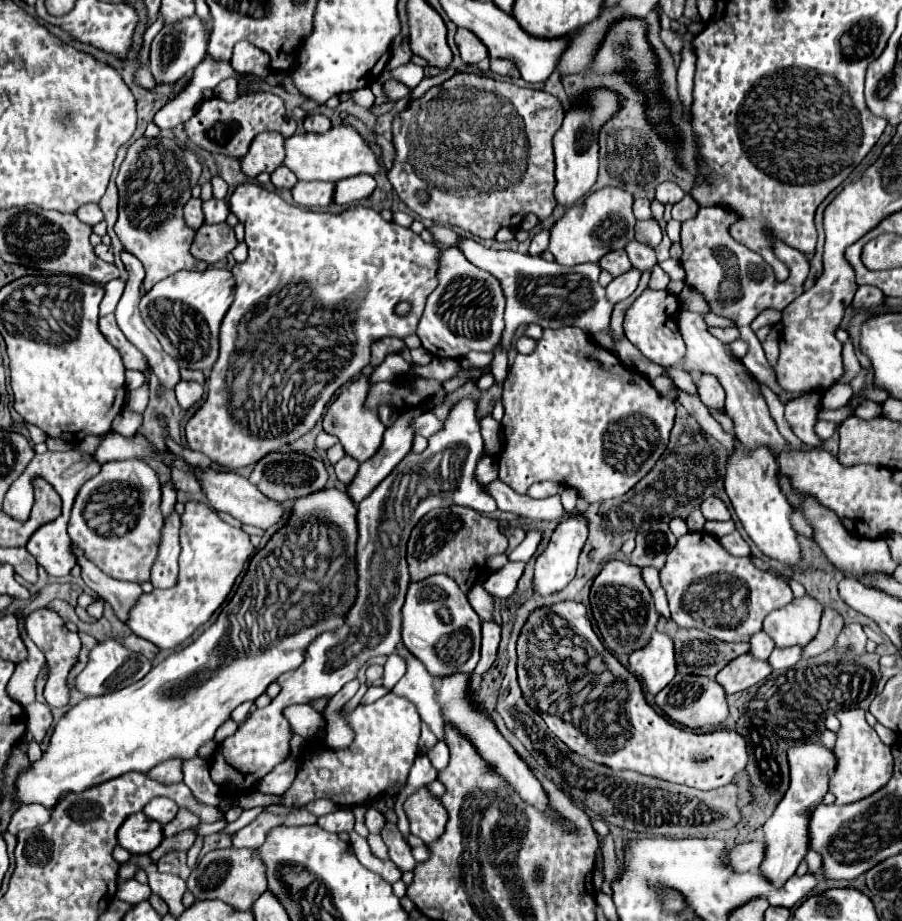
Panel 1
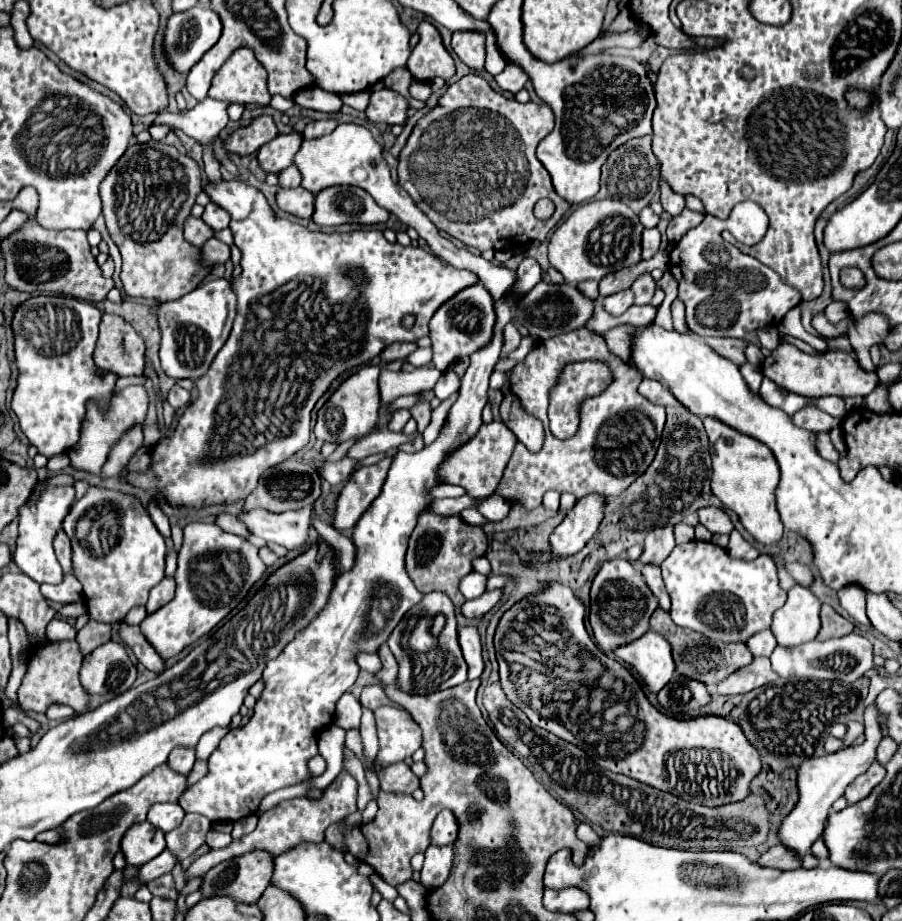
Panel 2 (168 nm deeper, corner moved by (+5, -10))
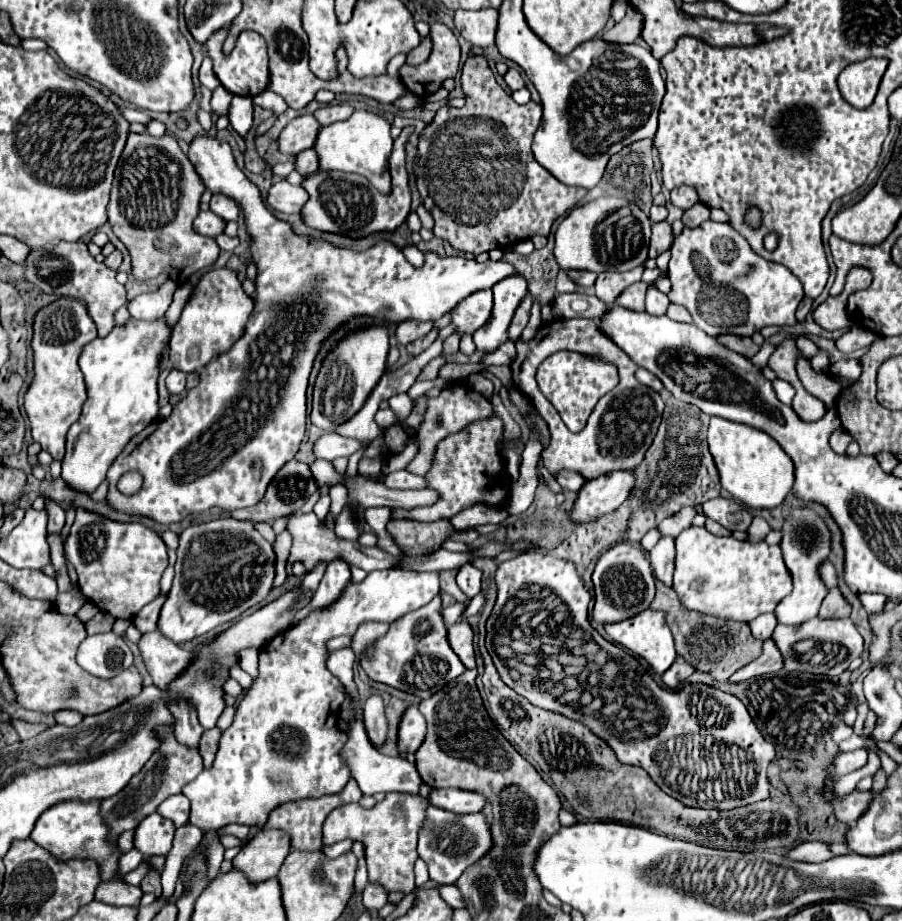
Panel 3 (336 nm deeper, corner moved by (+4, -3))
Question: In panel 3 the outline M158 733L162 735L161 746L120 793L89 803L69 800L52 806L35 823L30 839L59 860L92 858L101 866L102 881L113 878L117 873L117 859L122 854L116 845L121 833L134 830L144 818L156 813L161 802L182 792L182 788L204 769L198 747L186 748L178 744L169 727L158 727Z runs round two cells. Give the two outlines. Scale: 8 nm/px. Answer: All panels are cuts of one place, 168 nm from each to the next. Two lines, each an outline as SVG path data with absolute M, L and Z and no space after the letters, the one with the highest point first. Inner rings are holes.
M158 727L158 733L162 735L161 746L151 756L145 766L131 778L128 786L125 786L120 793L111 798L100 800L99 815L108 826L108 841L116 845L121 833L134 830L144 818L156 813L157 807L169 796L179 794L182 788L204 769L198 747L186 748L178 744L169 727Z
M69 800L68 803L56 804L37 820L30 839L59 860L92 858L101 866L102 881L109 880L117 873L117 859L122 852L108 841L108 826L99 815L99 805L100 800L89 803Z

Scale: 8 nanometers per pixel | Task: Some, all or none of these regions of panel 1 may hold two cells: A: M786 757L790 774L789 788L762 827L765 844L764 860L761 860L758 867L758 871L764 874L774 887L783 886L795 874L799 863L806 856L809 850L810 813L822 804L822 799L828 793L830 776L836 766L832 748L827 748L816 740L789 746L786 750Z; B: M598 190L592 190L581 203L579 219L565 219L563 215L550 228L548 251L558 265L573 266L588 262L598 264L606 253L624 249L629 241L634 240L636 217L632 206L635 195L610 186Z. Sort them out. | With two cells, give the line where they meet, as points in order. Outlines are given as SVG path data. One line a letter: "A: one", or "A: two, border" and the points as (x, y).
A: one
B: one

